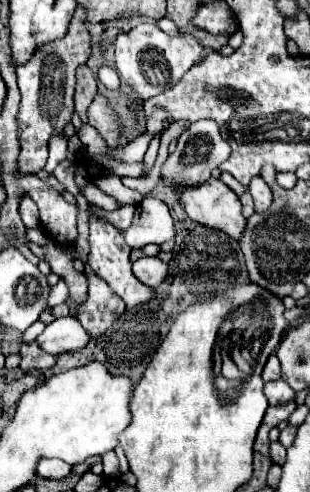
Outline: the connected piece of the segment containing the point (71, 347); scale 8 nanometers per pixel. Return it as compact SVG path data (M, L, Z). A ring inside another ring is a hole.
M66 316L56 318L52 324L48 324L36 340L50 354L64 354L82 350L92 340L92 336L82 328L76 318Z

